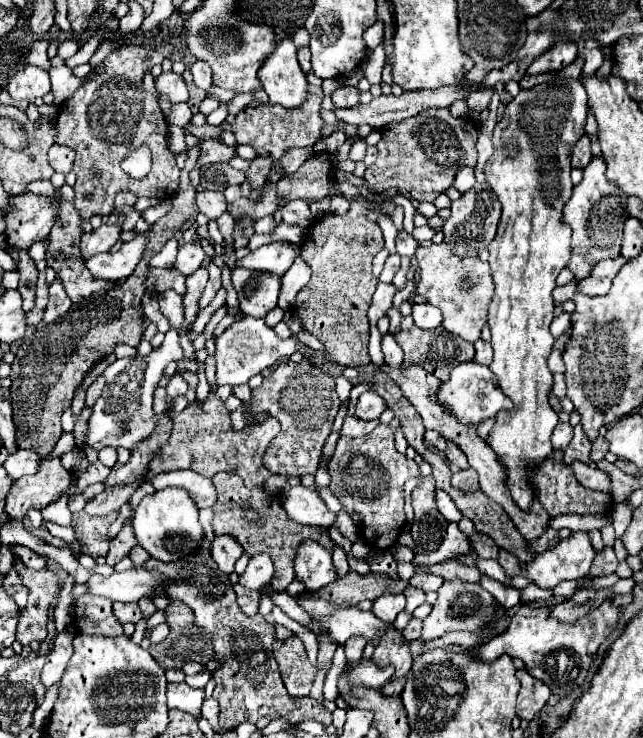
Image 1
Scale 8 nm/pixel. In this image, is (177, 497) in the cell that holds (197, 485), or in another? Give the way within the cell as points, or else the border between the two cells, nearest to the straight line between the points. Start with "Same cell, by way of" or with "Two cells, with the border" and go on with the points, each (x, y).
Two cells, with the border (156, 491), (164, 490), (168, 487), (185, 488), (185, 490), (190, 492), (190, 495), (200, 509)

